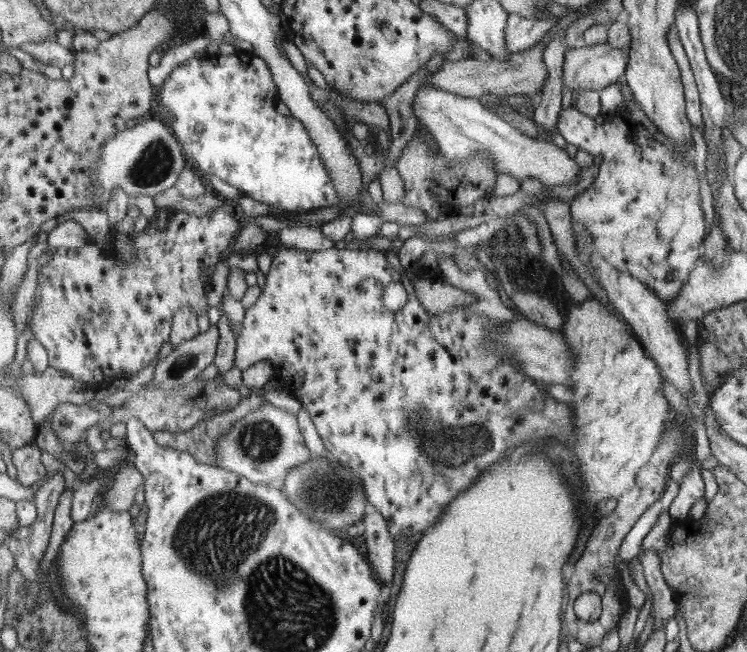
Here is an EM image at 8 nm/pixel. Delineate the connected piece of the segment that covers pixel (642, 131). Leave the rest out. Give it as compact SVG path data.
M634 98L630 103L623 104L615 120L603 124L596 123L595 119L580 113L571 105L560 111L556 128L572 146L602 158L594 183L570 201L573 224L578 226L577 222L586 218L586 226L594 230L594 246L590 246L590 250L584 246L584 253L596 253L594 251L598 250L598 246L602 246L602 250L610 254L606 262L610 262L614 270L634 276L664 302L676 297L678 289L684 285L684 281L688 281L694 261L700 257L699 246L706 236L705 214L701 207L694 158L676 158L672 156L674 150L668 150L666 144L655 141L653 136L658 128L642 113Z

